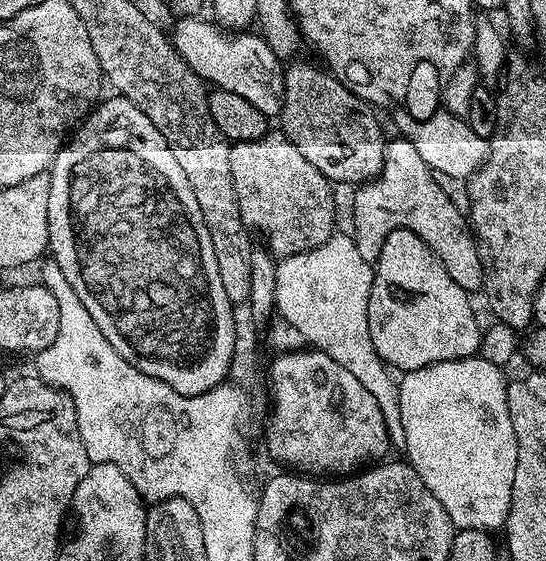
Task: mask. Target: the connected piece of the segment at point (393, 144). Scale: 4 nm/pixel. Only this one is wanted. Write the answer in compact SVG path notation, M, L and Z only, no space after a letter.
M391 137L386 144L386 159L382 165L382 171L379 172L377 178L363 182L353 192L355 194L352 237L356 248L360 248L360 256L364 256L366 262L373 264L378 261L380 248L384 248L384 240L388 240L388 232L411 230L416 232L416 236L420 236L420 240L424 240L424 244L428 244L428 248L432 248L432 252L440 260L440 264L444 264L448 276L452 276L452 280L456 280L456 284L460 284L460 288L464 288L468 292L483 289L478 243L467 215L460 208L456 208L456 204L452 204L452 200L448 200L448 196L441 190L440 184L436 184L434 171L428 164L424 164L420 152L416 152L416 148L407 138Z

